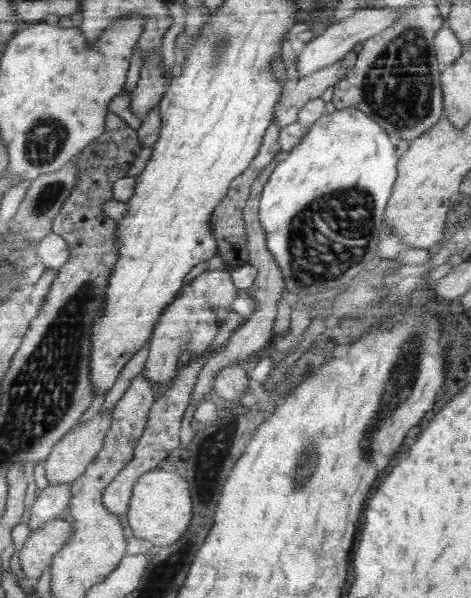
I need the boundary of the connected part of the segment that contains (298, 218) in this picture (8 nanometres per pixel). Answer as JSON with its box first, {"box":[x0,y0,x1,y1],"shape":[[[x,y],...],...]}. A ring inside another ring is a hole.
{"box":[259,107,398,295],"shape":[[[336,107],[336,110],[331,114],[324,112],[321,117],[318,117],[313,125],[305,130],[297,142],[297,147],[286,154],[284,160],[273,170],[261,198],[259,217],[267,232],[267,247],[275,256],[276,262],[282,269],[283,277],[285,277],[287,292],[297,293],[297,295],[321,293],[325,289],[341,285],[341,281],[345,279],[345,273],[353,273],[353,278],[357,277],[357,274],[363,270],[361,265],[365,265],[363,268],[367,268],[367,265],[375,265],[380,260],[381,257],[375,249],[377,249],[377,243],[379,243],[377,241],[379,233],[383,233],[383,207],[385,207],[385,201],[389,199],[391,187],[396,179],[396,163],[398,160],[397,155],[395,155],[395,146],[391,144],[387,136],[380,125],[377,125],[372,118],[365,117],[365,114],[361,113],[361,109],[340,109]]]}

